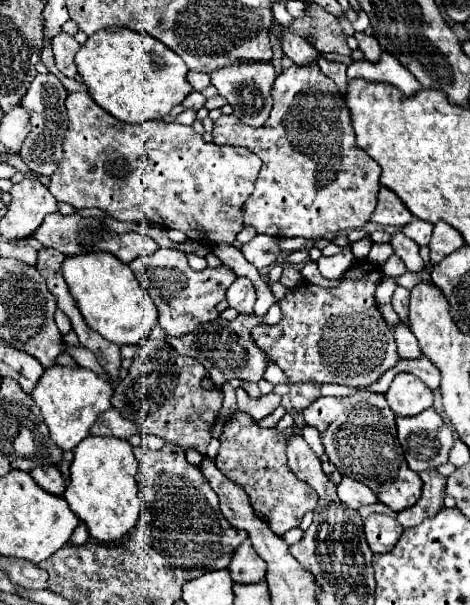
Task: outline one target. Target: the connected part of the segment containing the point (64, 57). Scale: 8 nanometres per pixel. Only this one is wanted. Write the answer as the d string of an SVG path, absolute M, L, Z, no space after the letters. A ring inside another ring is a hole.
M60 31L60 35L56 35L56 37L52 39L52 49L54 49L54 57L56 57L58 69L60 69L64 75L76 79L76 77L78 77L78 69L76 69L76 63L74 63L74 55L76 55L78 49L80 49L78 41L76 41L72 35Z

